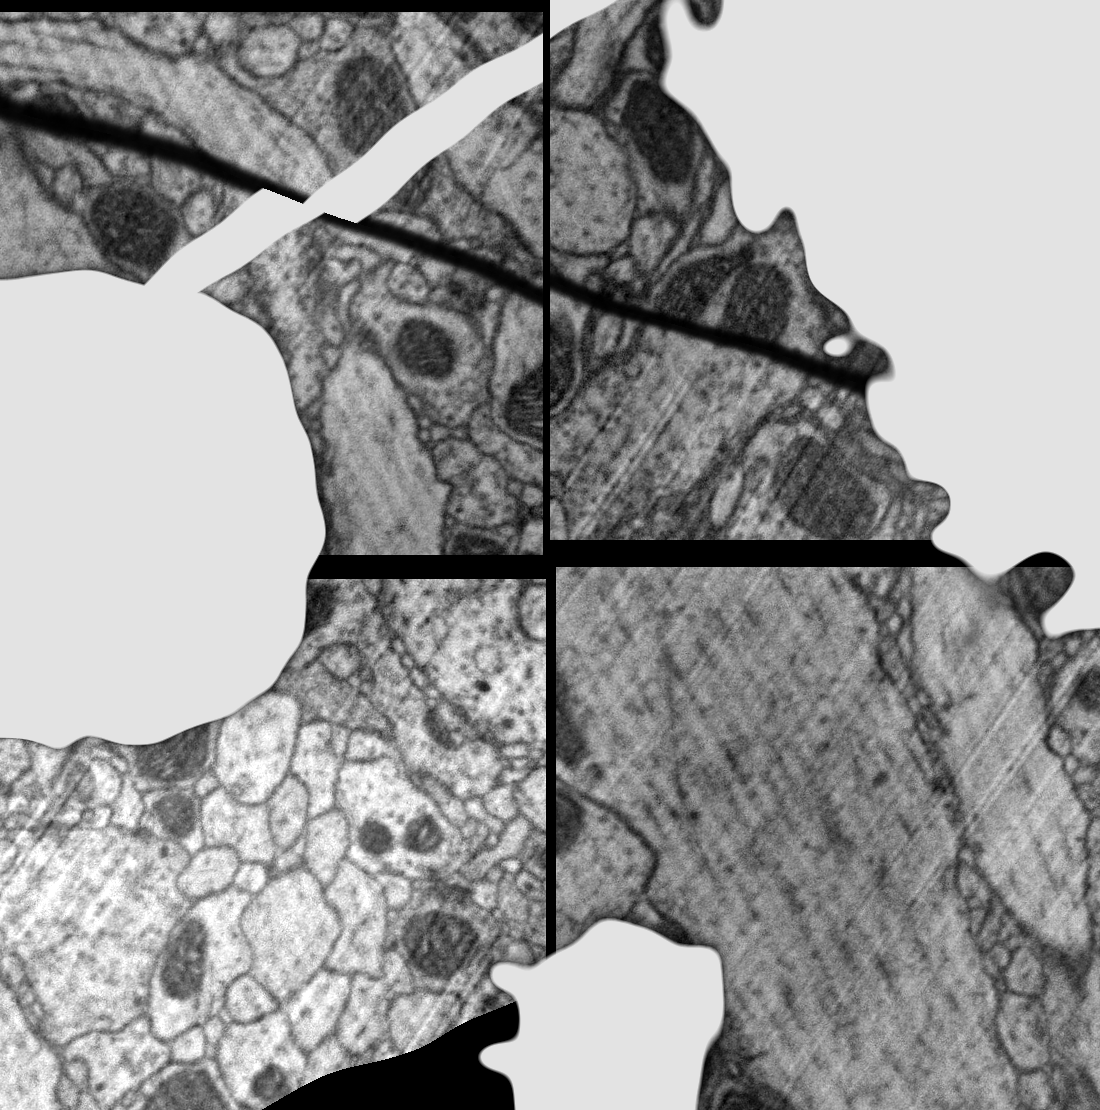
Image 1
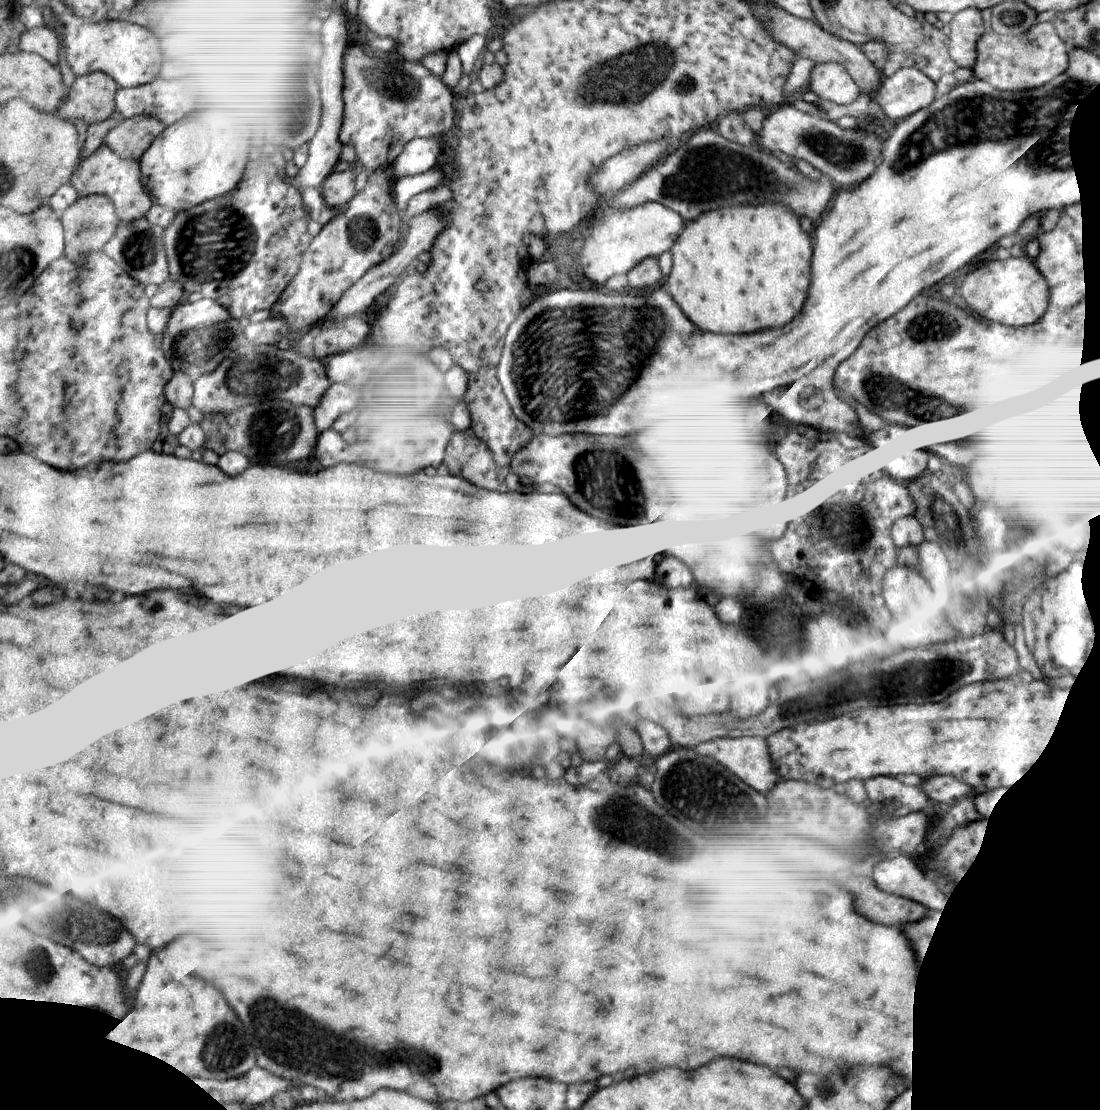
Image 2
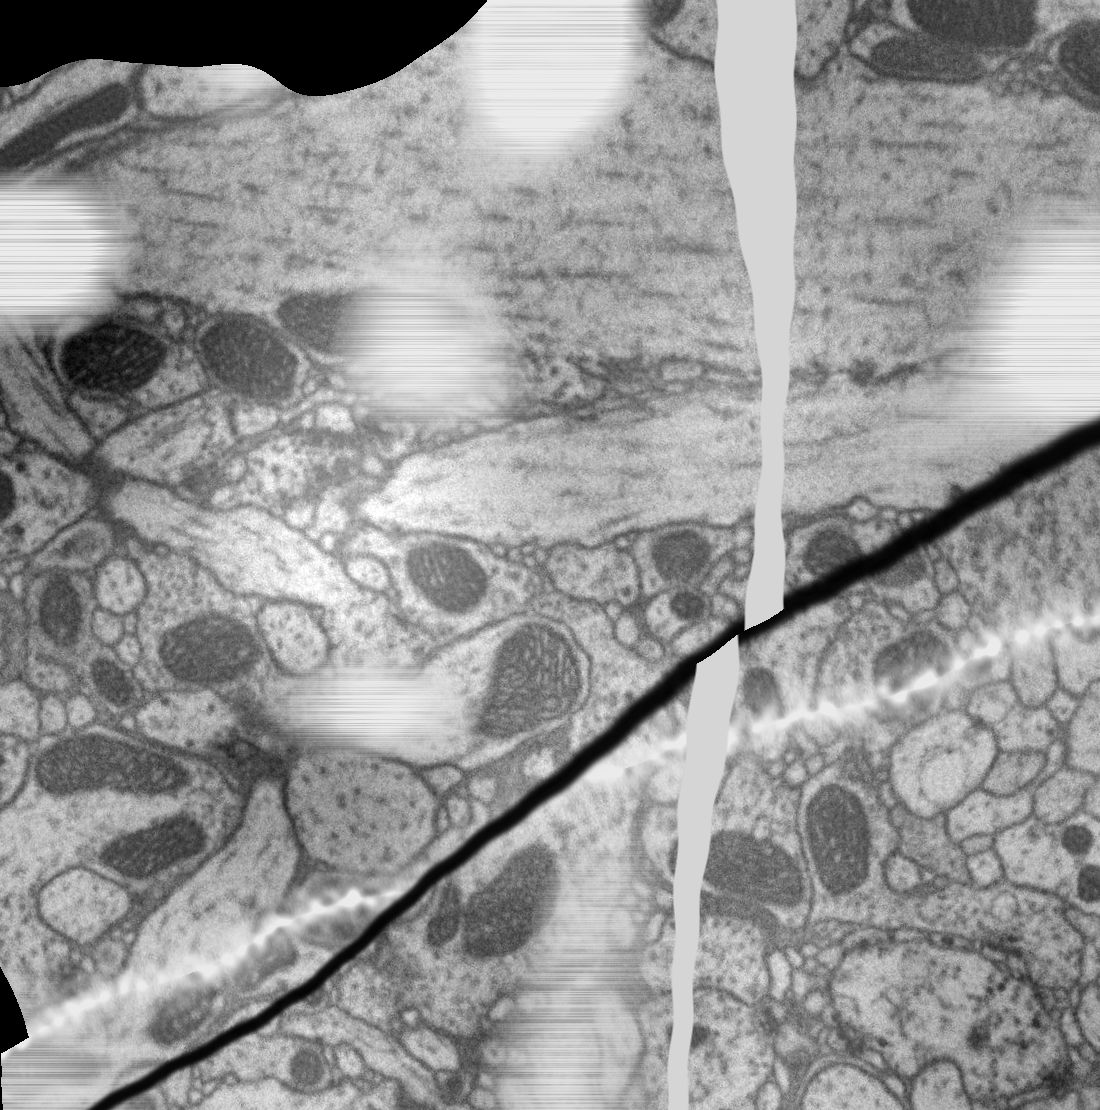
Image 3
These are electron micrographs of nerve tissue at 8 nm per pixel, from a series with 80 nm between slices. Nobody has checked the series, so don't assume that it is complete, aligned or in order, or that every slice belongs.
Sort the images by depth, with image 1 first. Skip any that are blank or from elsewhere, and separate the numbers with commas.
1, 3, 2

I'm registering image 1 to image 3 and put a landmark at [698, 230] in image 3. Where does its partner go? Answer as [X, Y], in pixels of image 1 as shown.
[781, 750]

